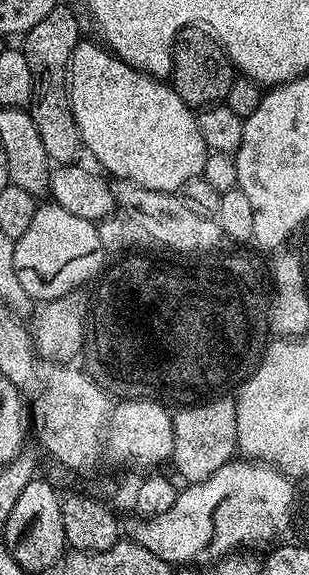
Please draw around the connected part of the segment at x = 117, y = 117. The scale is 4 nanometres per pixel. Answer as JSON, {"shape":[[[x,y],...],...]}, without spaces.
{"shape":[[[85,41],[78,42],[73,55],[69,58],[69,107],[73,111],[73,116],[77,122],[84,150],[86,152],[90,151],[110,171],[110,176],[113,179],[126,179],[156,191],[180,192],[183,181],[191,181],[191,177],[200,175],[205,164],[207,148],[203,137],[199,133],[196,114],[191,110],[189,104],[185,103],[173,92],[172,86],[168,82],[152,75],[146,75],[143,71],[135,70],[129,63],[124,63],[122,59],[118,59],[116,55],[106,50],[104,46],[101,47],[96,47],[93,43],[85,43]]]}

